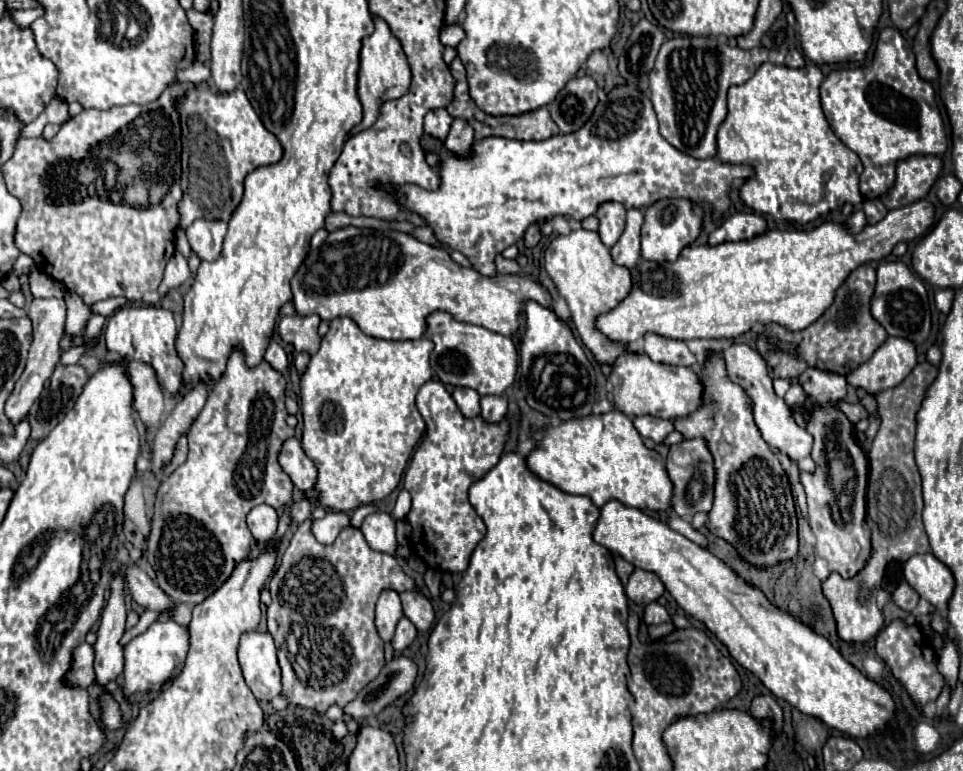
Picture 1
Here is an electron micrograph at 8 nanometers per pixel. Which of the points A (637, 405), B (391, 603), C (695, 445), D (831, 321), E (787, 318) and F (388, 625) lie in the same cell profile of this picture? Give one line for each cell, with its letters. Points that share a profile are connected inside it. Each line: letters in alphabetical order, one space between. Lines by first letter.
A
B F
C
D
E

